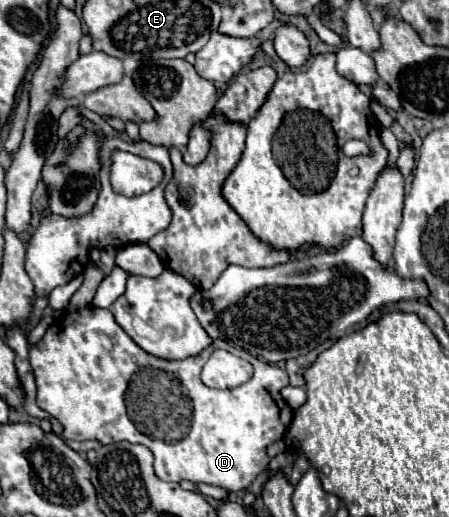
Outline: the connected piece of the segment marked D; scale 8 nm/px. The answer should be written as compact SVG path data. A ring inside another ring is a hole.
M89 305L83 311L63 313L59 319L55 319L53 327L47 329L45 337L29 351L29 363L37 381L37 405L63 425L63 441L97 439L101 443L141 443L155 455L155 475L161 481L177 483L187 479L237 493L247 489L251 481L269 467L271 457L267 447L283 439L293 419L293 411L289 411L289 405L285 399L281 399L279 393L285 385L289 385L289 377L283 369L263 363L251 357L247 351L235 349L233 345L225 343L223 347L239 357L245 357L253 365L255 373L253 379L241 387L229 391L213 391L199 379L201 367L215 351L213 345L195 357L187 357L183 361L165 361L145 353L117 325L109 309L97 309Z

